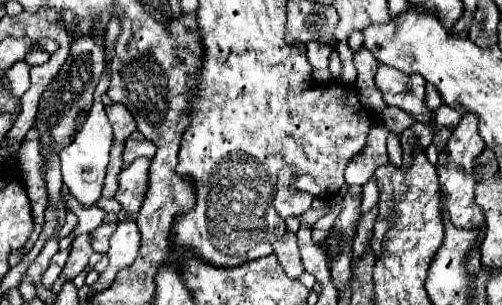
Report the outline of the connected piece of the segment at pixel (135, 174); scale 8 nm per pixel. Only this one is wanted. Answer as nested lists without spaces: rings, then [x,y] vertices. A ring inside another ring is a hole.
[[[136,159],[130,167],[122,169],[118,175],[118,191],[114,199],[122,205],[124,211],[136,215],[142,207],[142,197],[146,197],[150,159]]]

